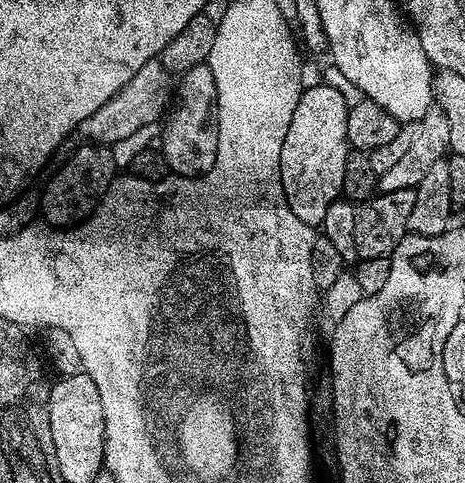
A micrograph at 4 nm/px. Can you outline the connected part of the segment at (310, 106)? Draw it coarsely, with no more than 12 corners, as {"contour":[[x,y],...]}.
{"contour":[[305,88],[282,143],[290,211],[320,227],[342,197],[348,104]]}

